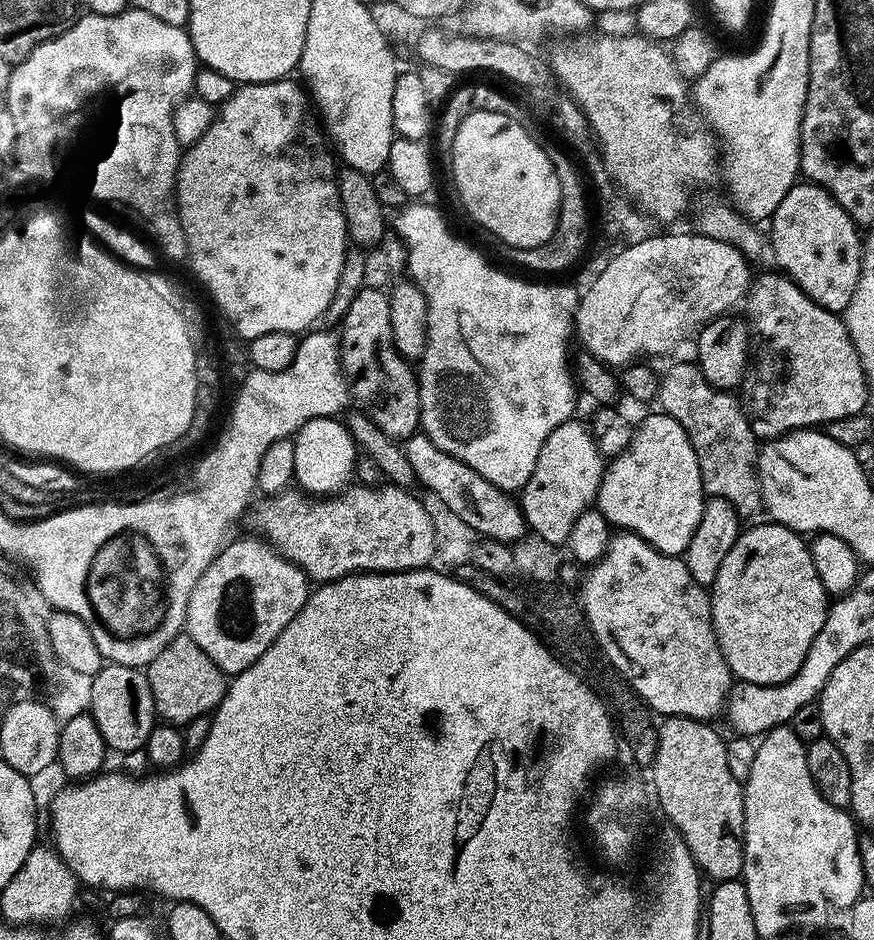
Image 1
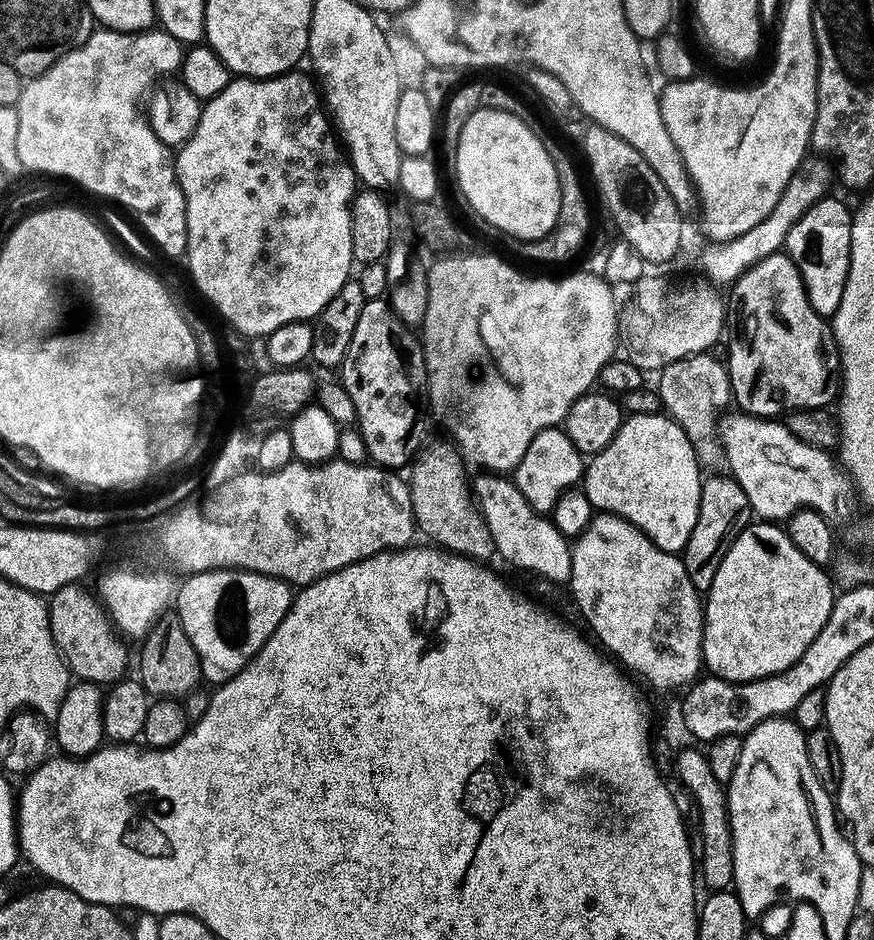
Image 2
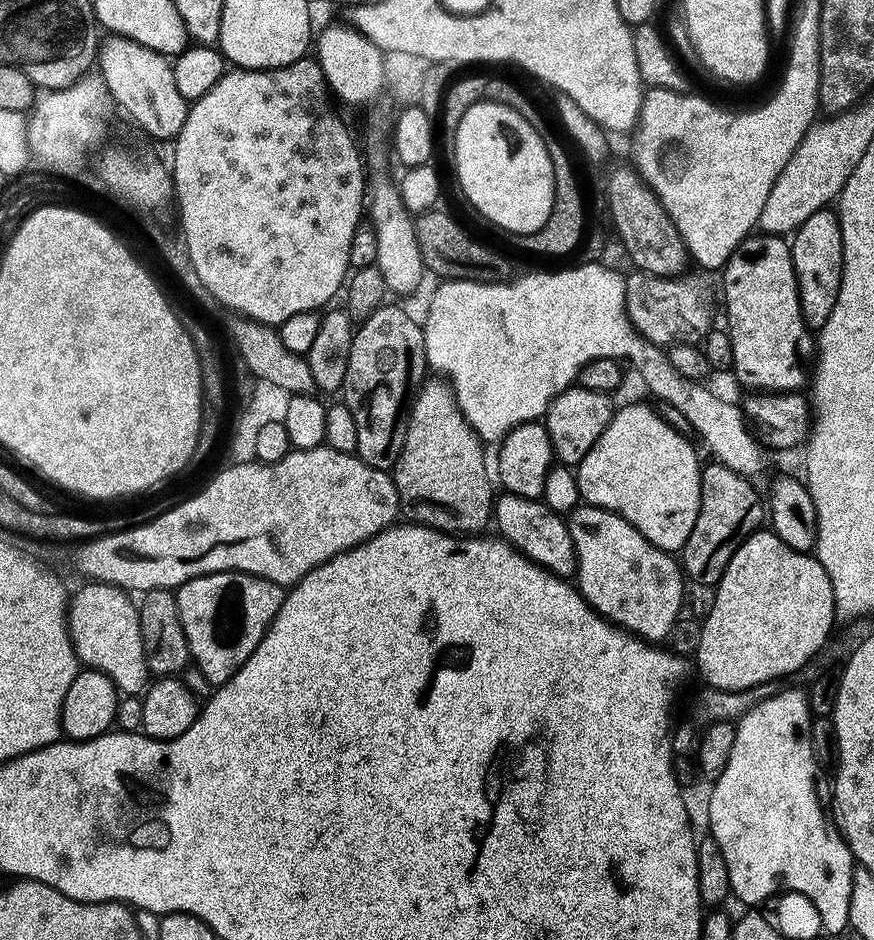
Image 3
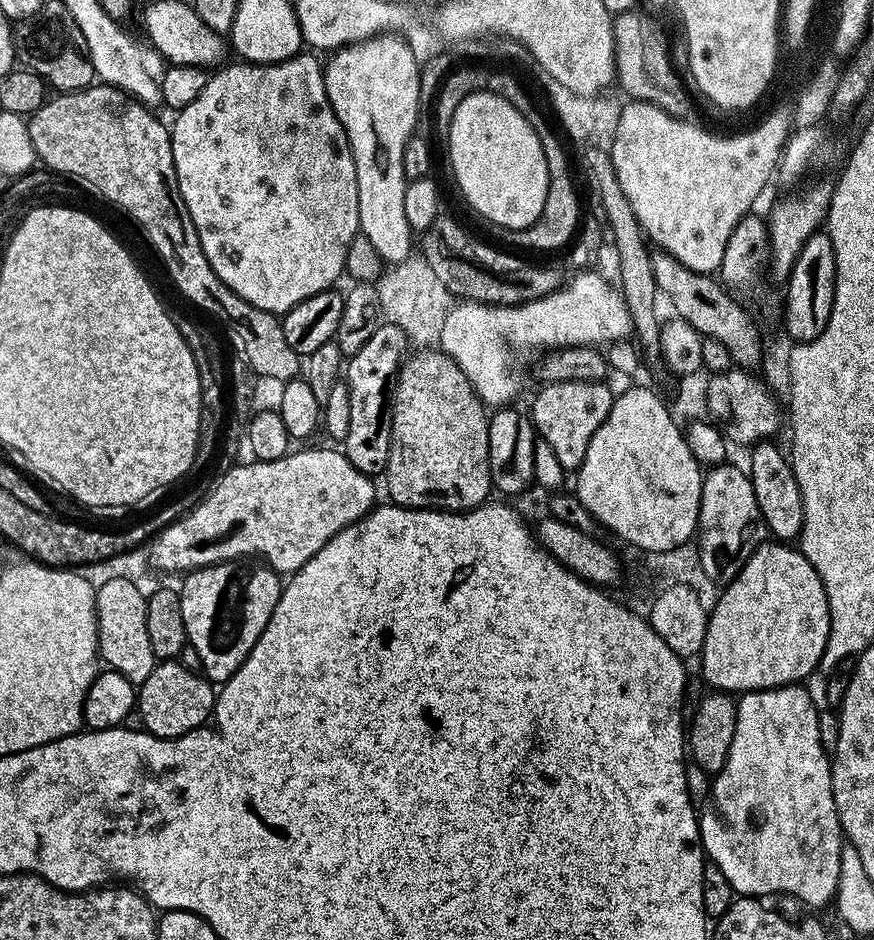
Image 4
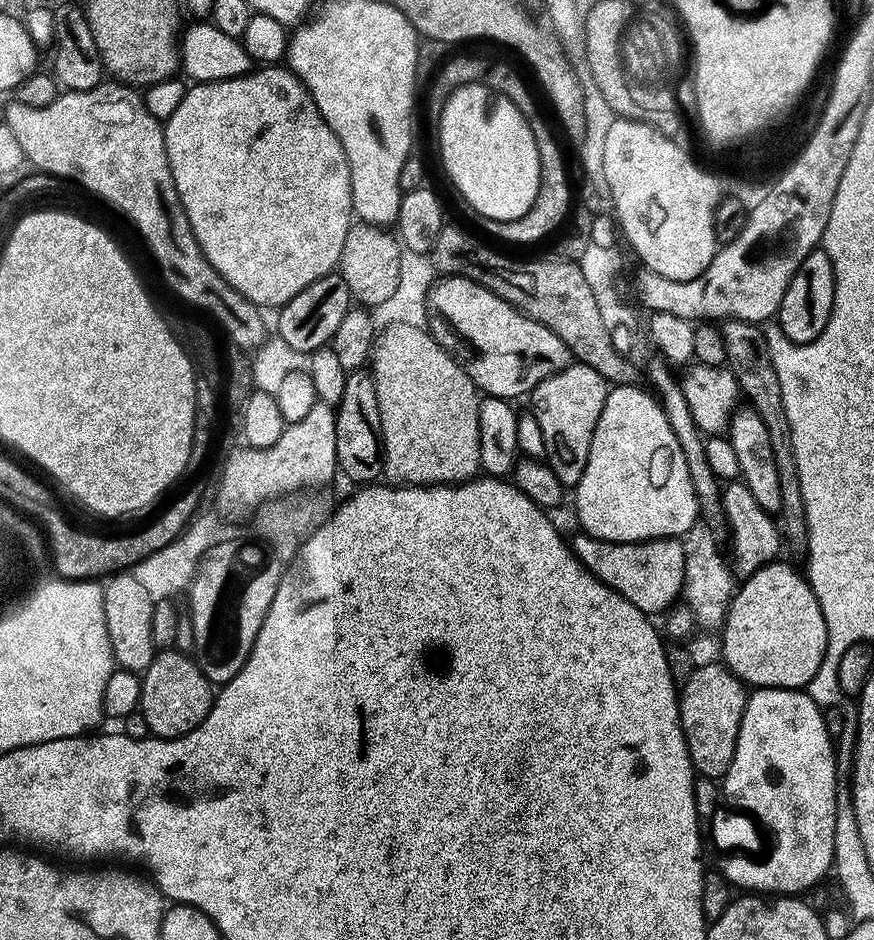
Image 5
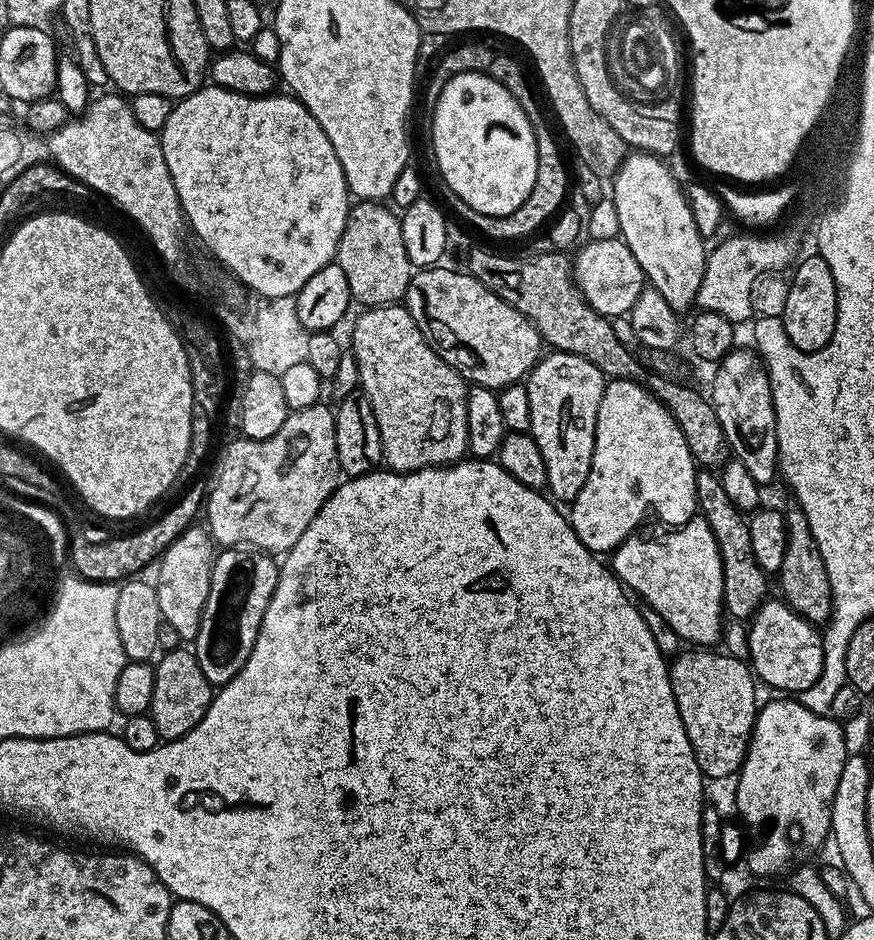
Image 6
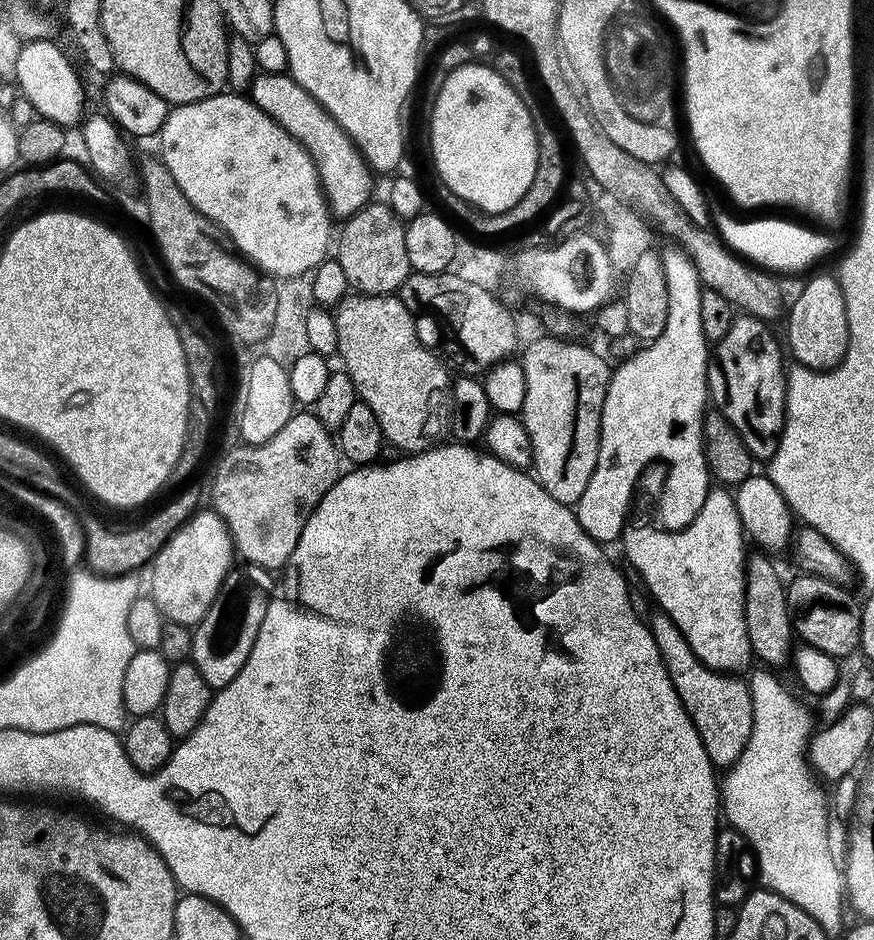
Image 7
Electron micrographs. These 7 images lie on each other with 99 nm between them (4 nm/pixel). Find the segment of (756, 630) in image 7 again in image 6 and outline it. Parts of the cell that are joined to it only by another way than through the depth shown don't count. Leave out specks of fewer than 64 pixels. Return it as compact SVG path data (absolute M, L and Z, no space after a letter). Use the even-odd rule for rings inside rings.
M712 470L697 471L696 498L699 515L708 523L714 538L718 542L718 550L722 558L722 570L724 571L724 606L727 615L731 619L733 616L736 620L744 620L743 622L751 621L752 617L756 615L756 611L761 608L765 600L769 599L768 580L770 580L770 576L769 573L762 570L762 566L758 566L758 562L754 558L754 546L750 546L750 526L745 513L741 512L738 506L734 506L734 502L730 502L726 490L722 490L719 475Z

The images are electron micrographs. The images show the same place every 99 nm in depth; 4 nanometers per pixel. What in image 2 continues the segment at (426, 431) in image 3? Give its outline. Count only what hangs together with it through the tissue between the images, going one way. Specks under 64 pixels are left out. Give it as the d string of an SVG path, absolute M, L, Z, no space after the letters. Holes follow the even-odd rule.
M451 443L421 447L411 465L410 498L416 519L416 527L429 536L429 541L441 549L455 552L477 562L488 562L496 556L494 538L490 538L490 526L482 518L470 487L469 473L464 473L465 457Z

